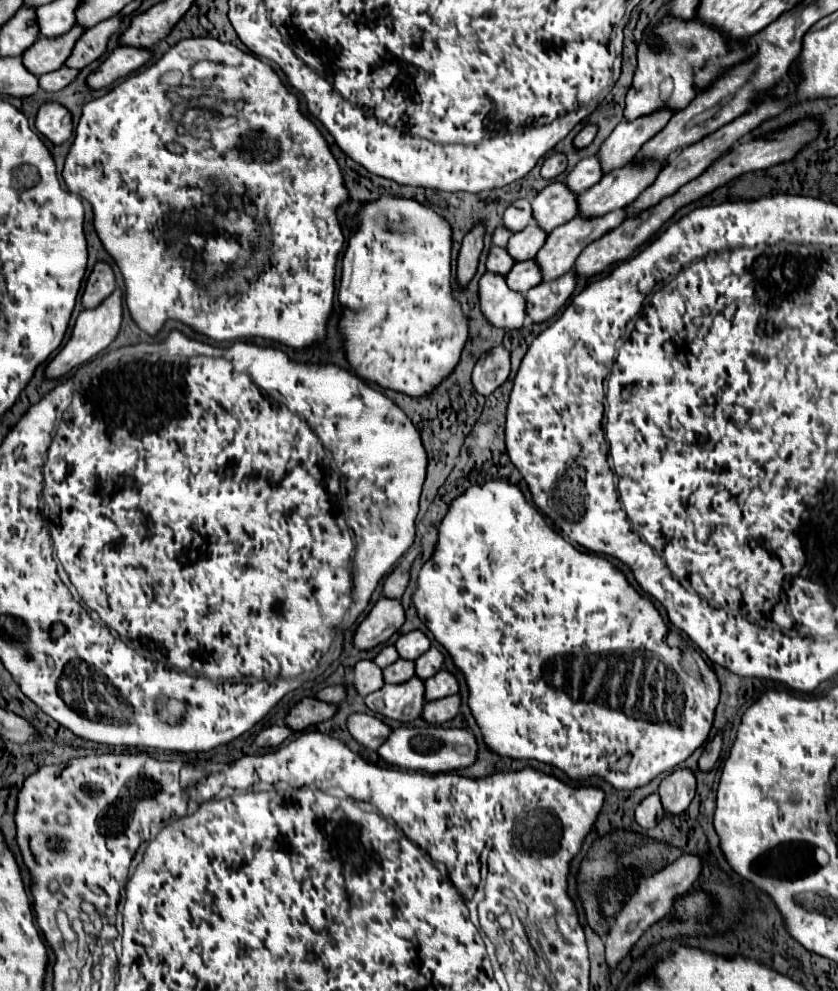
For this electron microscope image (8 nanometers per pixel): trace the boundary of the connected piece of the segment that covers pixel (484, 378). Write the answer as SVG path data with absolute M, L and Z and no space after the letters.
M501 344L489 352L485 352L475 368L473 368L473 386L479 390L479 394L489 396L495 388L499 388L511 372L511 354Z

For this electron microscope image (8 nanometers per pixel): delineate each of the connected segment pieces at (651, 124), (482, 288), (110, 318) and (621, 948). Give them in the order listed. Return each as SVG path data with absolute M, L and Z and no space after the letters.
M661 108L655 110L653 114L645 114L635 120L623 120L611 132L607 142L603 142L597 154L599 160L603 162L603 172L629 164L635 158L637 150L641 150L647 140L651 140L659 130L663 130L663 126L667 126L673 114L675 112Z
M485 272L479 280L479 298L485 318L499 328L521 328L527 318L525 294L507 286L505 276L497 272Z
M117 288L111 296L107 296L99 306L95 308L83 308L75 320L75 328L73 328L73 334L71 334L71 340L65 344L65 348L49 362L47 366L47 376L49 378L59 378L63 376L65 372L69 372L71 368L91 360L95 354L99 354L101 350L105 350L113 340L115 336L119 334L119 328L121 328L121 322L123 322L123 292Z
M683 854L681 858L677 858L673 864L669 864L667 868L663 868L661 872L645 878L641 882L641 886L637 888L637 892L631 896L631 900L623 906L621 914L617 916L617 920L613 922L607 938L605 938L605 958L607 958L607 966L613 972L621 960L631 952L633 944L643 936L643 932L653 926L655 922L659 922L663 916L669 914L669 910L673 908L673 902L679 894L687 892L691 888L691 884L695 884L701 878L701 856L699 854Z

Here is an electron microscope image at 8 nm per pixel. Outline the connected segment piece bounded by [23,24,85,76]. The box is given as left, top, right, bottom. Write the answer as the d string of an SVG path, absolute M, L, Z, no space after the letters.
M75 24L69 32L55 36L55 38L39 38L31 48L23 52L23 64L27 70L31 70L35 76L43 76L47 72L59 70L65 60L71 56L71 50L75 42L81 38L85 28L81 24Z

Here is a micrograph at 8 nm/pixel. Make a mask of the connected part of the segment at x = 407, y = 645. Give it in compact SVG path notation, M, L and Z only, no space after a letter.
M413 630L413 632L401 634L399 640L395 642L395 646L397 646L397 652L401 658L417 660L431 646L431 642L421 630Z

